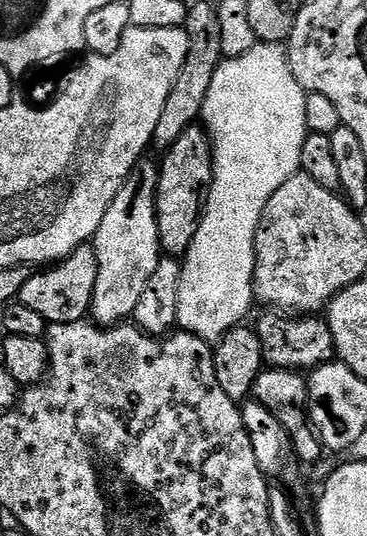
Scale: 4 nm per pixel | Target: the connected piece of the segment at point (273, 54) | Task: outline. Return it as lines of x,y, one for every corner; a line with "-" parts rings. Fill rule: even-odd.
258,44
238,58
226,58
221,63
221,67
215,72
215,78
211,80
211,88
207,92
207,100
201,109
200,121
209,136
209,142
213,146
213,183
209,189
209,199
205,201
205,211
199,224
199,232
195,232
195,240
191,240
191,248
188,254
184,255
181,268
181,279
179,280
179,304
177,305
177,326
186,334
194,334
202,338
204,342
216,344
220,342
222,336
229,330
234,330
236,326
242,325
246,321
249,309
255,306
253,297
253,269
257,261
255,260
255,240
257,239
257,229
263,208
267,208
267,200
271,200
274,192
282,186
292,174
301,170
301,153
303,144
307,137
305,121
307,120
307,104
305,103
307,94
302,90
301,85
295,80
295,76
289,67
289,56
286,47
281,44

